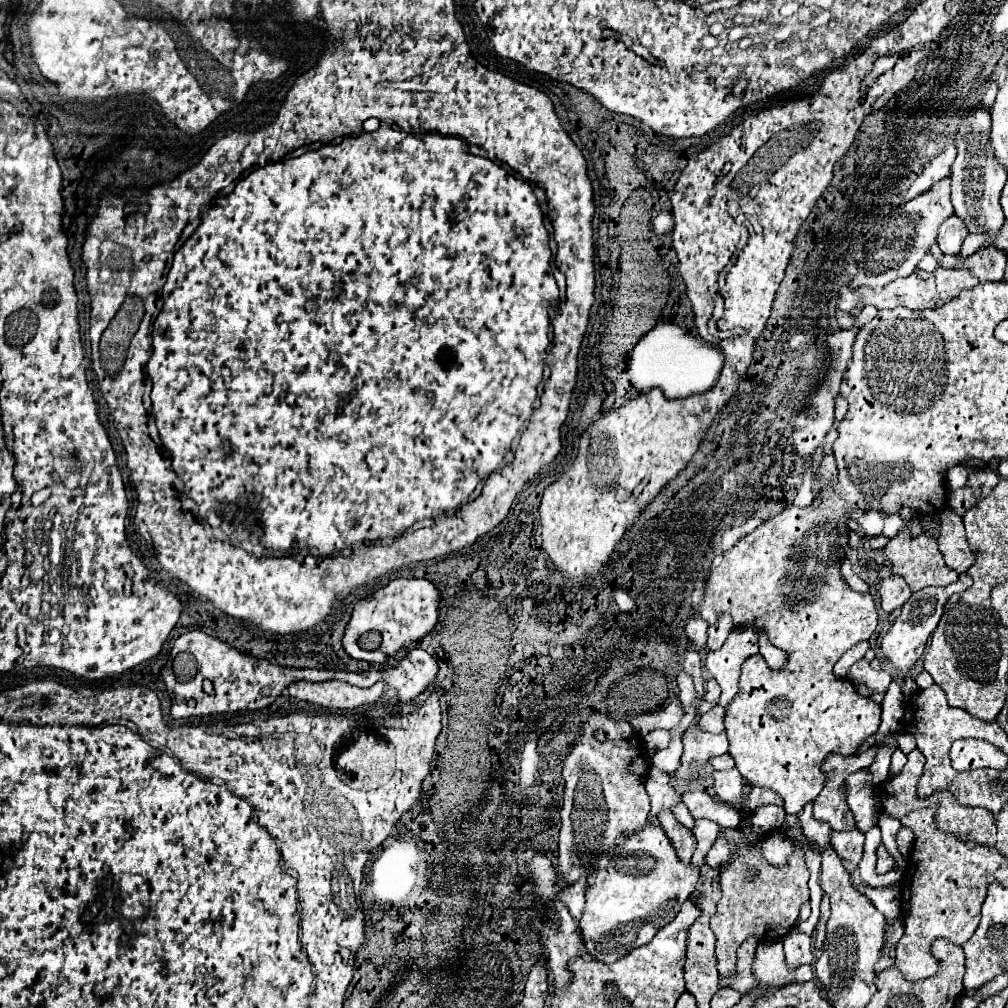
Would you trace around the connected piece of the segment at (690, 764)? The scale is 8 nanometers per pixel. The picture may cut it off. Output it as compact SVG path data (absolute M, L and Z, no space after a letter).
M698 717L694 721L694 725L688 727L688 731L682 737L682 741L684 741L682 765L672 775L672 785L674 785L676 779L678 781L694 779L696 775L700 775L700 773L704 773L708 769L710 757L728 753L728 737L726 737L726 733L720 733L720 735L704 733L698 727Z

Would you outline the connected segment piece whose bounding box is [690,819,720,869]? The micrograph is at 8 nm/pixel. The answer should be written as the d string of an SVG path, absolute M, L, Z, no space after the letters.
M696 819L694 821L694 827L692 827L692 833L696 835L698 839L698 845L696 845L696 850L690 861L692 867L698 867L698 869L703 869L706 867L704 863L704 857L706 853L712 847L712 843L716 841L718 833L720 833L720 827L712 821L706 821L706 819Z

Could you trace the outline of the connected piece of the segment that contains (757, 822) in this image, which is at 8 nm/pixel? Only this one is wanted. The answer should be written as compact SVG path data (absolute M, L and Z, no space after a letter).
M766 805L766 807L758 807L752 817L750 817L750 823L752 823L752 831L772 831L772 829L778 829L784 821L786 813L782 807L776 807L776 805Z

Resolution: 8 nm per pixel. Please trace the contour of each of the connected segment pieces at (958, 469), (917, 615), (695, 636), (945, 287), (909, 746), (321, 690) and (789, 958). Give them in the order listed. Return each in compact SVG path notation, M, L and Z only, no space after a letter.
M962 465L952 467L952 469L948 471L948 487L950 487L950 489L960 489L960 487L966 483L966 479L968 479L968 475L970 475L972 471L976 471L976 469L962 467Z
M966 573L959 575L958 581L945 587L928 587L928 589L922 589L920 593L912 593L912 597L908 599L908 605L904 605L904 609L900 611L898 619L892 623L892 627L888 629L884 641L882 641L882 647L884 647L884 657L892 661L892 665L898 669L898 671L909 679L909 671L914 667L914 663L920 659L920 655L924 653L926 649L926 641L928 637L932 635L932 631L936 629L940 617L942 617L942 611L944 611L944 605L948 601L948 597L952 597L954 593L960 593L960 591L966 591L973 581Z
M692 617L684 625L684 633L696 645L696 649L706 647L706 629L708 629L708 623L704 619L700 619L700 617Z
M940 267L934 271L934 277L936 277L936 289L938 289L938 305L944 305L948 299L956 297L964 289L978 285L976 277L966 267L958 267L958 269Z
M904 730L900 731L897 744L898 744L898 747L905 754L908 754L909 752L911 752L912 750L916 748L916 742L914 737L910 733Z
M296 681L288 685L288 693L290 697L328 709L354 709L360 705L376 703L384 693L384 681L378 681L368 689L346 685L342 681Z
M796 927L790 929L790 931L782 937L782 943L784 943L786 963L788 963L790 969L814 961L811 936L802 933L802 931L798 931Z

